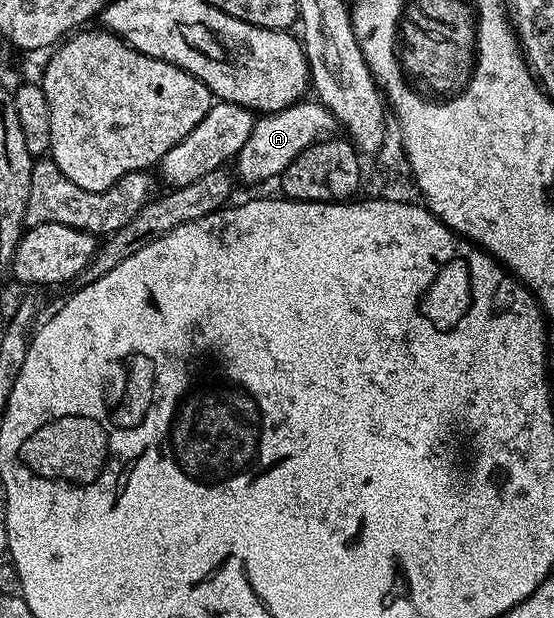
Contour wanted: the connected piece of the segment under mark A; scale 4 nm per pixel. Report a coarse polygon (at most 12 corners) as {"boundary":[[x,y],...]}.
{"boundary":[[316,101],[265,113],[237,154],[245,183],[276,180],[333,114]]}

